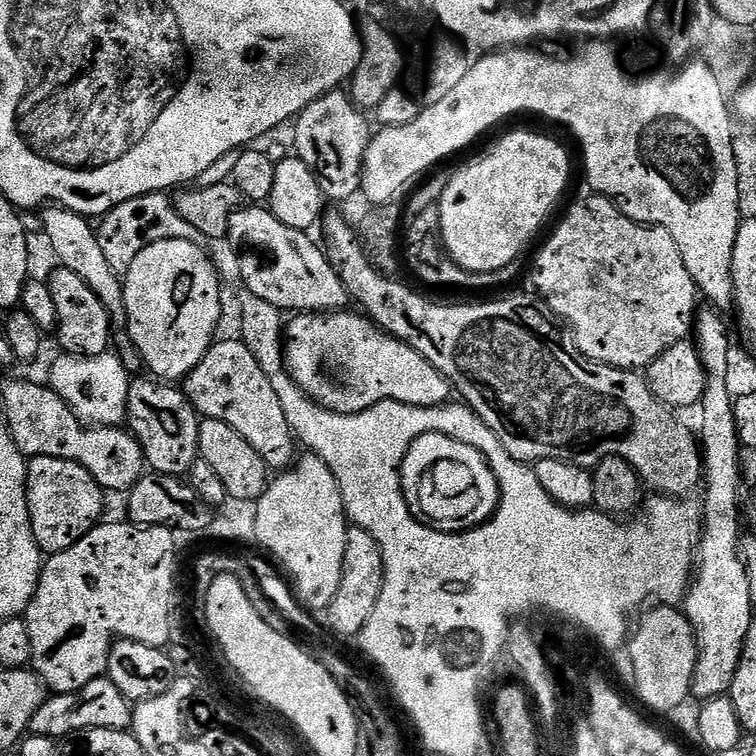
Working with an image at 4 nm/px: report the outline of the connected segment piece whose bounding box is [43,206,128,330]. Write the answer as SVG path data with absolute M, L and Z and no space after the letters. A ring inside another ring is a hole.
M48 206L44 212L44 236L48 239L50 247L56 251L59 267L70 270L94 290L98 302L106 306L108 315L112 317L112 327L116 330L127 329L128 315L124 305L124 282L121 273L114 270L106 260L105 251L99 246L97 229L93 221L86 216L80 216L77 212L72 212L68 208L59 206Z

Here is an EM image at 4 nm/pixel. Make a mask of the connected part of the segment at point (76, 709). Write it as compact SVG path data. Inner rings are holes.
M101 678L92 680L77 692L51 695L32 719L31 731L37 736L53 738L68 738L77 732L85 732L88 728L122 732L131 729L133 711L133 705L122 694L122 690L118 690L112 680Z

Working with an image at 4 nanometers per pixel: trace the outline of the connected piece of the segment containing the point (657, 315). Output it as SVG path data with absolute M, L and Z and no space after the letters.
M592 194L589 197L589 200L578 201L565 214L556 233L537 254L535 291L561 320L571 325L576 345L590 359L615 368L644 370L666 350L689 339L698 311L698 289L674 238L670 238L666 230L631 220L607 196Z

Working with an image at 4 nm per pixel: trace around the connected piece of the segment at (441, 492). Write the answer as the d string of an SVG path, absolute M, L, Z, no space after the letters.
M427 432L422 434L410 446L408 456L401 468L401 479L405 483L417 482L417 507L421 515L431 524L441 528L444 532L461 533L485 524L495 515L500 503L499 480L489 467L484 455L480 453L475 443L463 444L463 439L452 434L442 432Z

